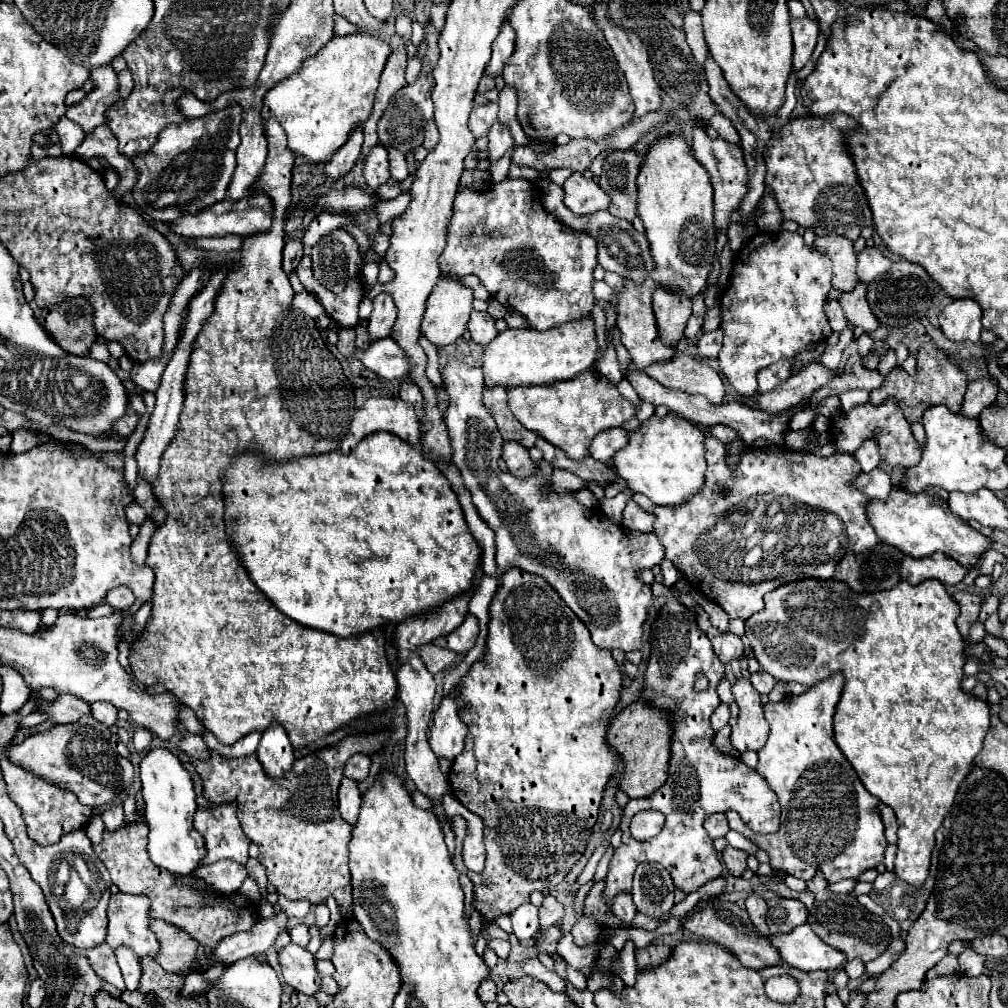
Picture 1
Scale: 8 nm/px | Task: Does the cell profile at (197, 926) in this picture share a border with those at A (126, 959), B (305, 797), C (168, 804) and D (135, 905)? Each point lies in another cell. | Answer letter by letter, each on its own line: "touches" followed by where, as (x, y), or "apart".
A: apart
B: apart
C: touches (156, 864)
D: touches (140, 893)

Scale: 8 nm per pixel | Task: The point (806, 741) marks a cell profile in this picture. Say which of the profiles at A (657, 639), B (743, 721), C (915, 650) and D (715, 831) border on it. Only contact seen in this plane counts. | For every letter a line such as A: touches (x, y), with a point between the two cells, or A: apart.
A: touches (778, 803)
B: touches (769, 728)
C: touches (833, 733)
D: touches (727, 820)

